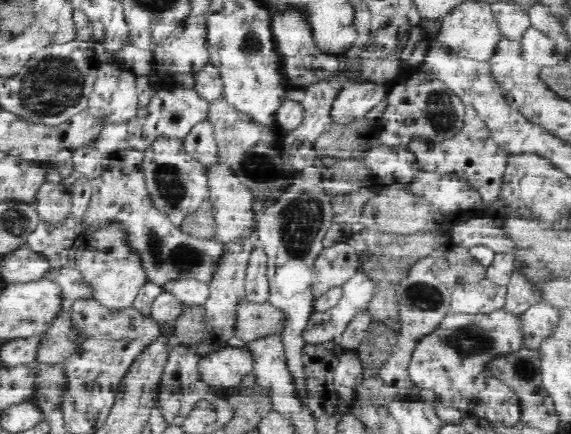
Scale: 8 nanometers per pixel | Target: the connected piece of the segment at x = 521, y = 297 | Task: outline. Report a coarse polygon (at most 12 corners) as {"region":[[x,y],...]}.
{"region":[[514,274],[499,311],[516,317],[536,301],[537,289]]}

